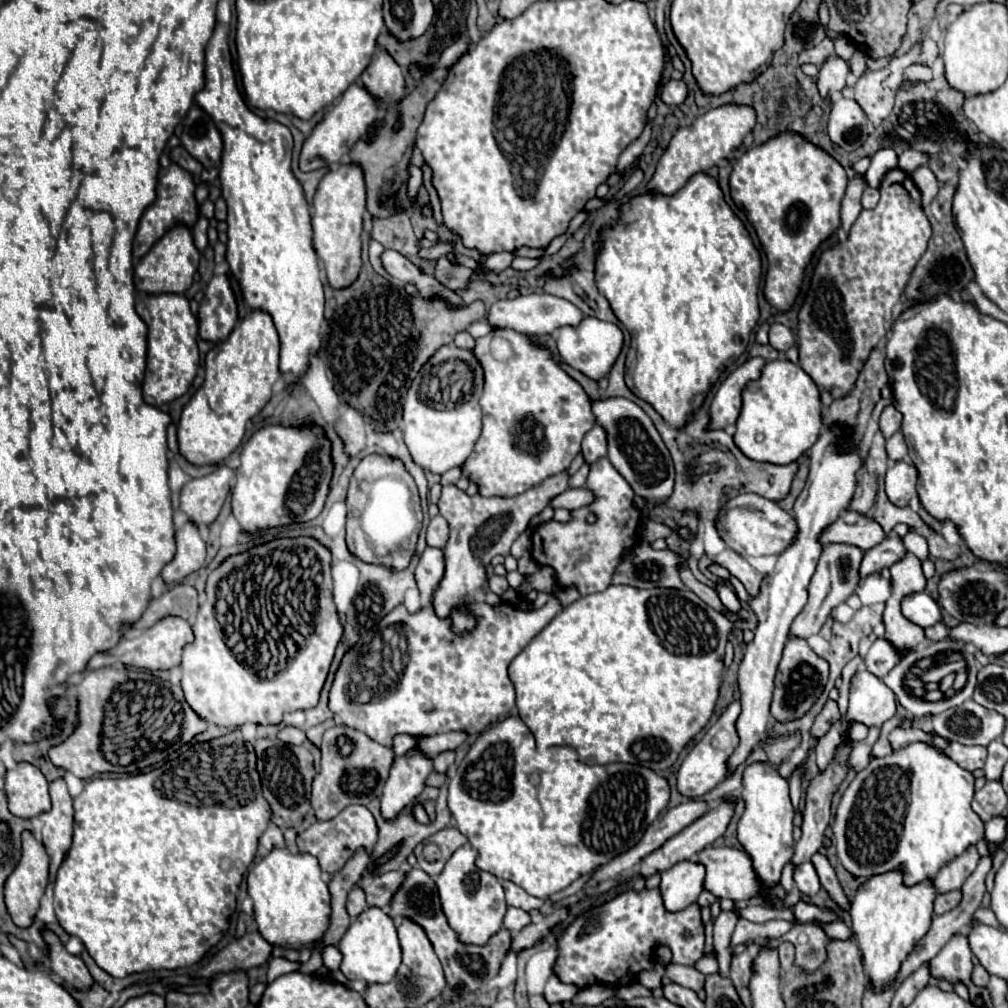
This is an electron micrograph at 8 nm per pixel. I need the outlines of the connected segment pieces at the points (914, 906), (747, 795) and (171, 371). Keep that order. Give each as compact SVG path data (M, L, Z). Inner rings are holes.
M899 871L875 875L859 885L851 905L851 929L859 943L867 985L875 993L881 993L893 985L901 963L929 931L933 919L933 899L935 887L931 881L905 887L903 875Z
M751 763L743 771L741 781L741 799L745 803L745 811L737 823L737 839L745 853L751 857L753 871L757 871L757 879L761 883L761 899L765 903L775 901L771 889L779 885L781 871L793 855L793 815L795 809L789 799L789 781L779 775L777 767L771 763Z
M141 293L137 301L137 313L147 323L147 369L143 379L143 399L149 405L163 405L187 393L191 381L197 375L199 351L197 351L197 319L191 313L189 301L175 293Z

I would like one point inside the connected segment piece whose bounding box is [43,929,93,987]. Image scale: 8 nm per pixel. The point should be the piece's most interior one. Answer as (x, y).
(71, 969)

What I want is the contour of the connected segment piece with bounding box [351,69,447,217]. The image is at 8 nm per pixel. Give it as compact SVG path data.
M447 69L433 71L421 85L417 85L411 93L407 93L397 103L389 103L385 109L381 109L379 117L369 125L367 133L355 143L351 151L351 161L361 163L365 171L365 185L367 185L367 211L373 217L391 217L399 211L405 211L407 205L415 205L417 199L411 199L407 193L407 181L409 181L409 165L413 155L413 139L415 131L421 123L423 111L427 103L435 97L441 83L445 81Z

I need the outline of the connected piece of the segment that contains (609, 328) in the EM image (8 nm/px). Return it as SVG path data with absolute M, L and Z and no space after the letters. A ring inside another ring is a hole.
M583 317L577 327L561 327L559 329L559 339L557 339L557 349L561 359L571 365L573 369L579 369L585 373L589 379L599 381L609 373L613 367L617 355L621 353L623 347L623 333L617 325L601 321L597 317Z

